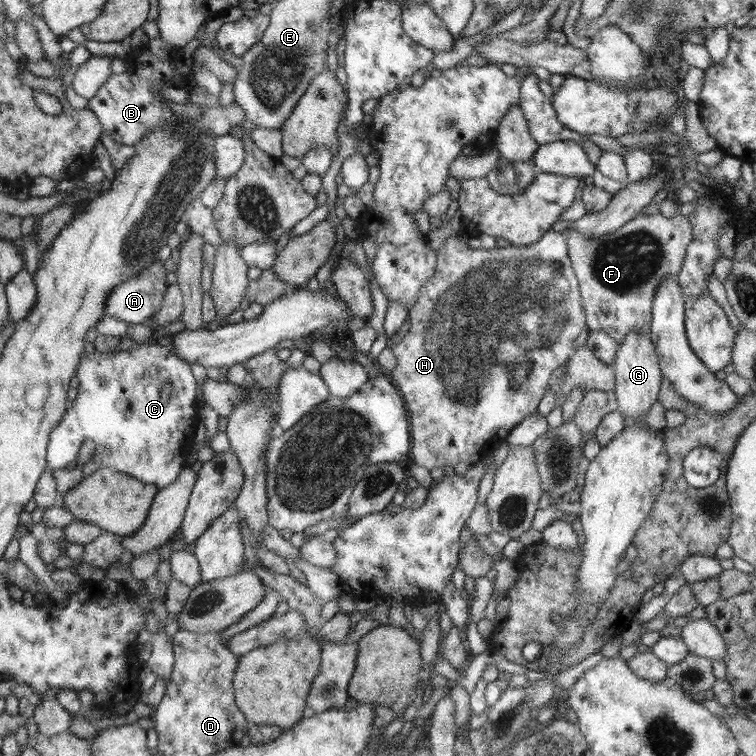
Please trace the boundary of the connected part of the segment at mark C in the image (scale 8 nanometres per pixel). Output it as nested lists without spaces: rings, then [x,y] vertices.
[[[142,343],[134,344],[134,348],[130,348],[130,350],[122,350],[114,351],[109,354],[100,354],[100,352],[92,352],[91,354],[87,354],[85,351],[81,355],[80,365],[76,369],[76,376],[80,380],[80,385],[78,386],[78,394],[76,397],[76,403],[70,409],[66,409],[66,414],[62,417],[62,420],[56,428],[52,430],[50,433],[50,438],[47,446],[47,465],[44,469],[44,472],[41,474],[39,478],[39,482],[37,483],[34,500],[37,502],[38,507],[52,507],[56,506],[59,502],[59,494],[57,492],[56,480],[54,479],[54,470],[62,470],[64,467],[68,467],[70,462],[74,462],[74,460],[78,459],[80,454],[80,448],[82,446],[82,442],[86,440],[86,438],[90,439],[95,444],[95,453],[91,456],[91,459],[94,460],[94,464],[98,466],[98,468],[111,468],[114,470],[118,470],[118,472],[126,473],[141,482],[146,484],[155,485],[158,489],[165,488],[169,486],[172,482],[176,481],[178,473],[182,471],[183,465],[186,461],[186,456],[190,454],[190,447],[192,447],[194,442],[194,435],[197,429],[198,424],[200,424],[200,413],[201,410],[200,403],[196,399],[196,380],[194,379],[194,375],[192,375],[191,366],[186,361],[182,361],[180,357],[176,354],[173,354],[171,350],[168,348],[158,346],[158,344],[148,344]]]

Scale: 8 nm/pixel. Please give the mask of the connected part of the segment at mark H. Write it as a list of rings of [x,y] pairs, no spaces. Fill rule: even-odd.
[[[549,231],[535,244],[522,247],[492,248],[492,250],[472,250],[458,236],[450,237],[437,252],[437,266],[433,278],[430,278],[419,292],[414,305],[410,307],[410,328],[402,342],[393,347],[392,352],[397,360],[396,367],[391,370],[389,379],[403,398],[410,425],[411,447],[408,462],[414,462],[422,468],[446,468],[456,466],[460,462],[475,465],[480,459],[492,455],[520,421],[537,412],[538,403],[548,388],[550,375],[558,366],[569,360],[574,354],[574,342],[582,330],[587,329],[586,314],[569,256],[567,238],[563,232]]]

